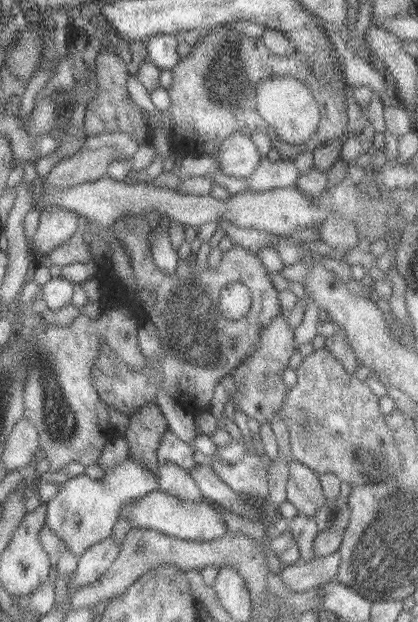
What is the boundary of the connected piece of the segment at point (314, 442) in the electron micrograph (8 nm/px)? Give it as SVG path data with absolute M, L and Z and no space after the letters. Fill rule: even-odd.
M320 348L302 358L294 370L297 379L295 384L286 390L280 405L281 417L290 435L290 457L313 470L317 477L331 473L350 487L371 481L379 482L379 479L385 479L399 471L399 457L395 455L393 435L385 425L377 395L371 392L365 383L347 374L338 362L327 349Z

